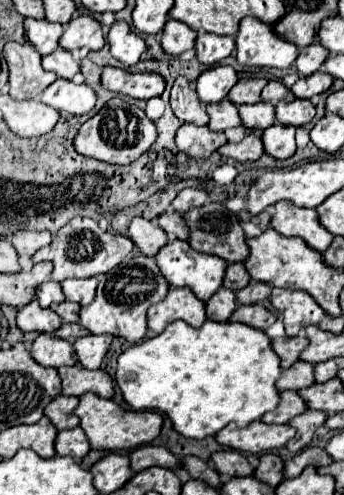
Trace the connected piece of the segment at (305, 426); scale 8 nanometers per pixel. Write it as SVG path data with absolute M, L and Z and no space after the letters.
M306 411L306 413L298 415L298 417L294 417L294 419L290 421L290 425L296 427L298 433L296 433L296 437L294 437L292 441L288 441L286 447L288 447L292 453L298 453L298 451L302 451L304 447L308 447L310 441L312 441L312 437L314 437L314 433L316 433L316 429L318 429L320 425L324 425L326 419L328 419L328 415L322 413L322 411Z

